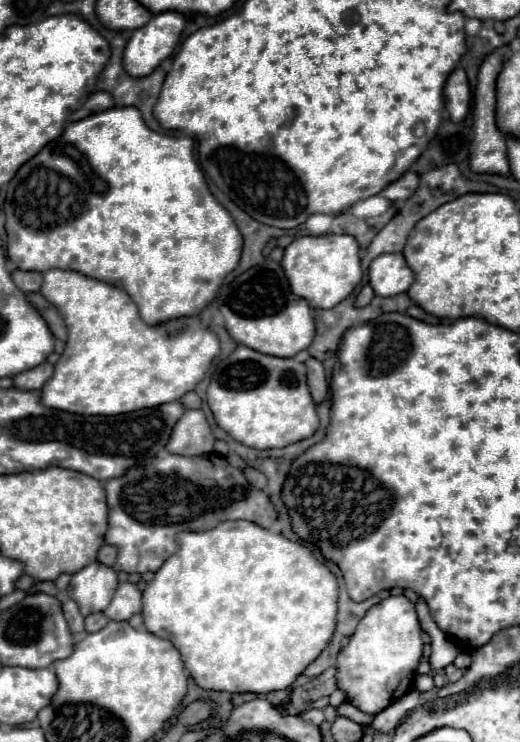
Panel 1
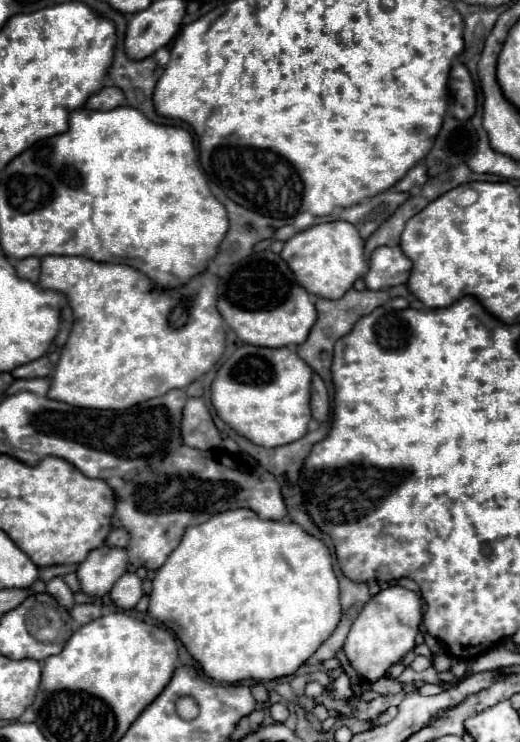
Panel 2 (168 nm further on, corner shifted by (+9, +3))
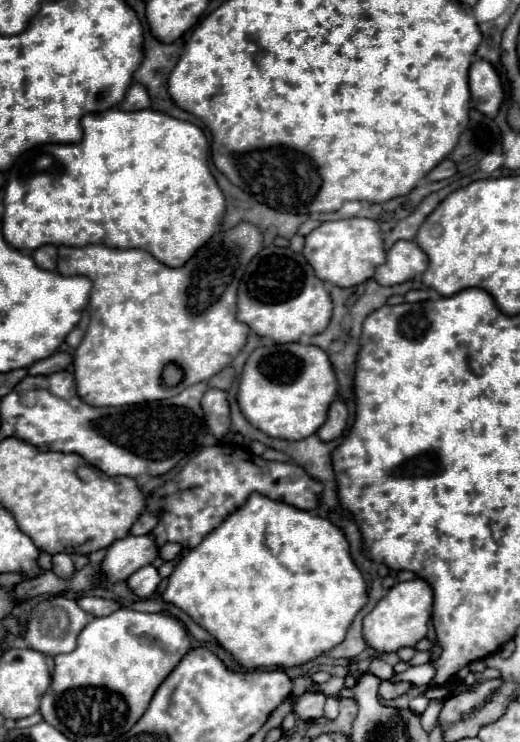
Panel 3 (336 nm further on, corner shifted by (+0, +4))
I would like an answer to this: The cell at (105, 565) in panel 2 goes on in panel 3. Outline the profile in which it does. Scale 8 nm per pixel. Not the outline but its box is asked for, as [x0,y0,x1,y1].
[102,534,158,582]

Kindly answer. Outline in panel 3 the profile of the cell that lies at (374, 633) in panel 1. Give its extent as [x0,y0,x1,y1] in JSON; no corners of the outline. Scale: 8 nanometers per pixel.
[364,578,434,652]

